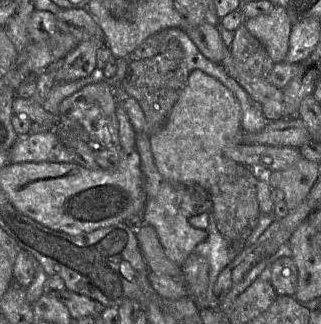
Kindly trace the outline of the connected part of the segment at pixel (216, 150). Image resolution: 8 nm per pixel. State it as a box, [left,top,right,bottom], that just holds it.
[149,69,246,191]

